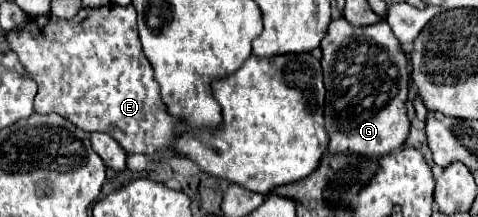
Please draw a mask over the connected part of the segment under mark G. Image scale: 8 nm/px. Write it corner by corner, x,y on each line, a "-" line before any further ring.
344,18
332,20
322,40
322,70
326,82
326,130
330,134
330,154
352,154
362,158
382,158
398,150
410,132
410,120
406,116
408,100
408,70
406,54
400,42
392,34
386,22
378,22
364,28
354,28

